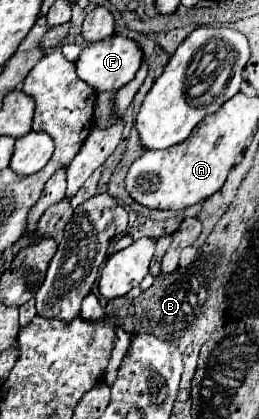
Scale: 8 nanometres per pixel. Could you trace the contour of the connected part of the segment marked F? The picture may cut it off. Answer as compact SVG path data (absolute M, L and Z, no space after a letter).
M112 35L108 39L102 39L94 45L88 45L82 49L78 61L76 61L76 73L82 81L86 81L90 87L94 87L98 93L102 91L118 91L126 83L130 83L142 63L142 49L136 41L128 37Z

